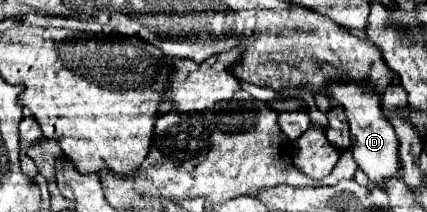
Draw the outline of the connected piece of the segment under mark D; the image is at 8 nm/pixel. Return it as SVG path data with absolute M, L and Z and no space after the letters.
M333 79L327 89L331 93L331 99L345 111L345 117L349 121L351 141L353 141L351 151L353 151L357 165L367 173L367 177L371 179L371 183L375 187L383 187L385 179L397 177L397 171L399 171L397 147L399 147L399 143L397 143L391 123L383 115L381 95L375 89L367 89L365 85L345 83L345 81L337 81L337 79Z

